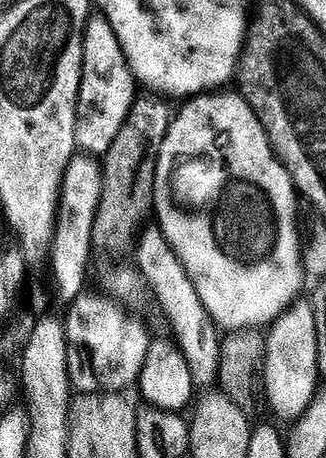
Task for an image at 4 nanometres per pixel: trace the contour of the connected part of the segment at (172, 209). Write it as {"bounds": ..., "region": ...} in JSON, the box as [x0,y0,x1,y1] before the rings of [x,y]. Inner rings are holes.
{"bounds":[154,92,305,331],"region":[[[231,92],[231,102],[227,102],[227,110],[235,110],[235,122],[231,122],[231,142],[227,142],[227,154],[215,154],[208,150],[206,154],[188,149],[183,154],[169,154],[164,146],[161,148],[159,163],[155,169],[155,208],[154,217],[159,217],[158,227],[163,231],[167,242],[175,250],[175,255],[191,277],[191,283],[207,310],[212,323],[224,326],[224,331],[250,330],[268,327],[300,297],[299,289],[305,286],[303,276],[303,251],[301,249],[301,226],[295,223],[296,183],[291,181],[291,174],[275,157],[275,150],[267,138],[265,128],[259,117],[242,93]],[[251,182],[259,182],[265,190],[253,190],[263,196],[265,206],[275,206],[275,210],[263,210],[267,222],[263,220],[261,234],[219,234],[219,220],[231,216],[235,208],[229,204],[229,194],[233,186],[247,186]],[[275,238],[283,238],[283,254],[267,254],[271,250],[271,242]]]}

